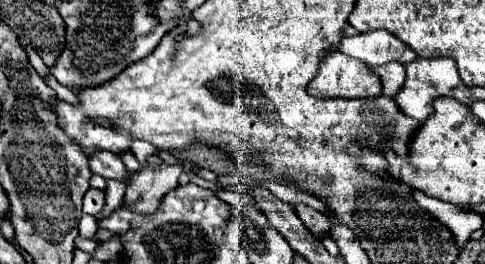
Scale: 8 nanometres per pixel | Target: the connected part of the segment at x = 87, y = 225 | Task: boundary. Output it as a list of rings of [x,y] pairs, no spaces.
[[[84,214],[82,220],[80,220],[80,236],[92,240],[92,238],[96,236],[96,232],[98,232],[98,228],[96,228],[96,220],[94,220],[92,216]]]

